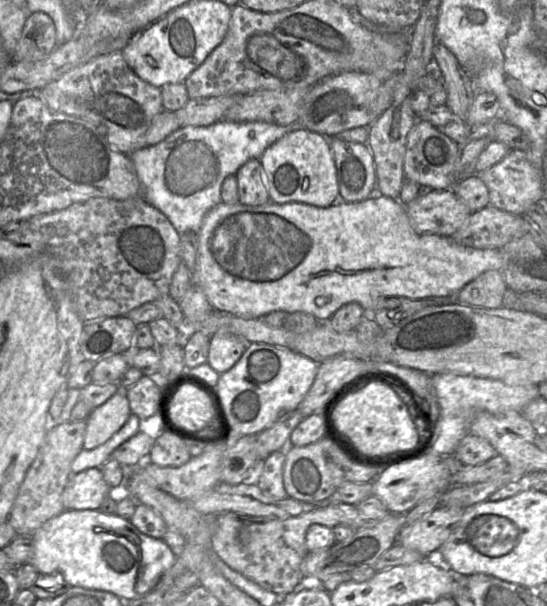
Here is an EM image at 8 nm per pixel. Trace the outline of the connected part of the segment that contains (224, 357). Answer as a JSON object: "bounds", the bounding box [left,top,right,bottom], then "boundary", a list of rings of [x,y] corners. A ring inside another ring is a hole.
{"bounds":[206,328,246,373],"boundary":[[[220,328],[209,339],[206,362],[218,373],[230,369],[241,357],[246,342],[227,328]]]}

